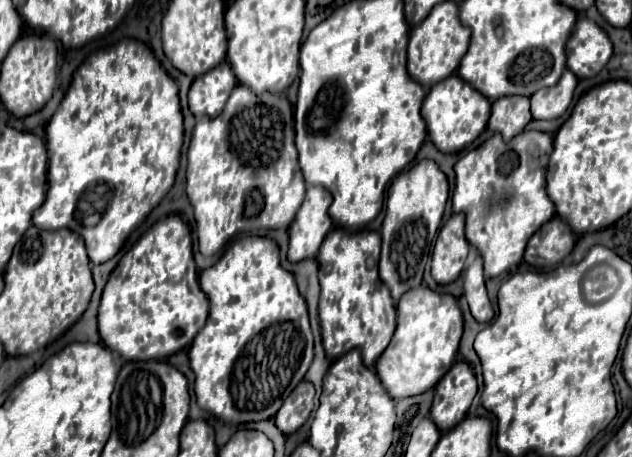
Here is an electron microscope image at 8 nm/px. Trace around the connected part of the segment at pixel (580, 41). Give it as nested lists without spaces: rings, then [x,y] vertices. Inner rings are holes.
[[[587,17],[575,25],[575,33],[567,43],[567,67],[577,77],[595,77],[609,61],[613,45],[607,33]]]

